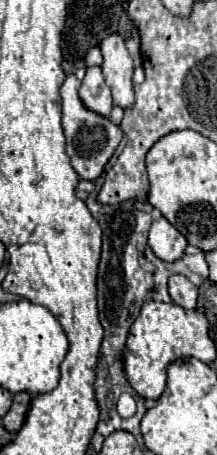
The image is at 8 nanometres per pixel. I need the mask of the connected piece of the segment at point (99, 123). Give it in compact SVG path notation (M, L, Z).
M71 73L67 75L63 87L61 87L61 99L63 99L63 129L65 129L65 137L67 137L67 155L71 157L71 165L77 171L77 175L81 179L89 179L95 181L97 177L101 177L107 161L111 159L113 151L117 149L123 131L113 125L107 117L99 117L97 113L91 113L89 109L83 107L77 91L79 91L81 81Z

